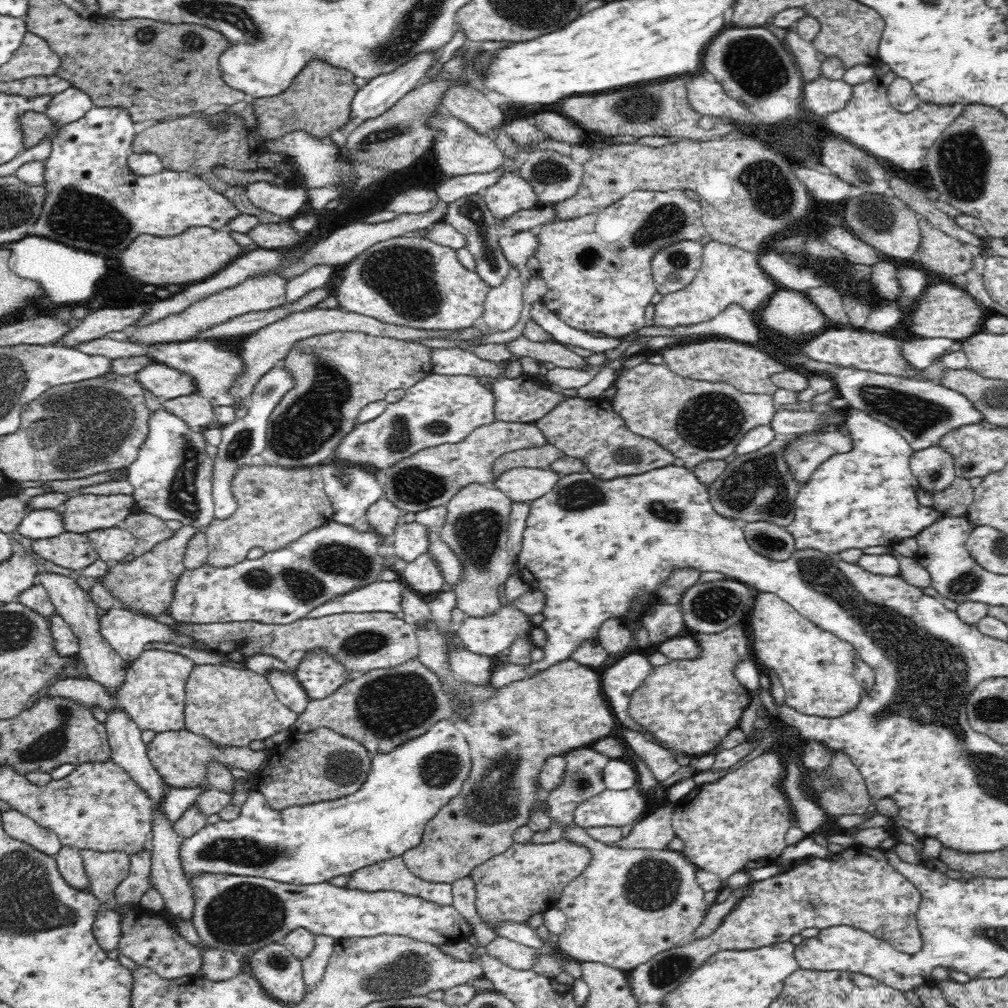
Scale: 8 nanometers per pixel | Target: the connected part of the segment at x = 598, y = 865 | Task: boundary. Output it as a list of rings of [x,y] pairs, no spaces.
[[[576,824],[564,826],[562,839],[590,851],[588,866],[562,888],[556,901],[556,906],[567,916],[566,928],[559,933],[557,946],[576,961],[600,962],[628,972],[649,962],[659,952],[688,940],[702,924],[709,905],[704,901],[704,890],[696,881],[697,868],[683,853],[672,849],[627,849],[605,845],[588,836],[586,829]]]

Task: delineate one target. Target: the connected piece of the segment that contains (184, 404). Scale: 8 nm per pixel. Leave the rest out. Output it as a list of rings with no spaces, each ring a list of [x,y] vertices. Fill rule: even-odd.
[[[198,392],[161,402],[172,414],[182,417],[188,426],[205,430],[215,421],[213,404]]]

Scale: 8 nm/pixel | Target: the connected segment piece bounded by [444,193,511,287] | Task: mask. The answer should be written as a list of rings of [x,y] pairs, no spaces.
[[[479,193],[470,194],[470,196],[462,196],[462,198],[454,200],[454,202],[448,202],[444,222],[456,227],[458,232],[467,236],[467,245],[465,247],[476,259],[477,267],[475,271],[488,282],[488,285],[490,287],[496,287],[502,284],[506,280],[511,266],[506,261],[500,245],[498,245],[498,236],[501,233],[501,229],[496,225],[496,218],[490,212],[484,197]]]

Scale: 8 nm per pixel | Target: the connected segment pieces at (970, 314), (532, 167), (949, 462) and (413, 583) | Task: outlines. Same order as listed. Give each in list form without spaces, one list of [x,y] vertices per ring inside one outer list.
[[[943,280],[936,284],[930,282],[922,292],[922,298],[914,302],[907,313],[911,317],[910,330],[916,337],[942,337],[956,342],[962,342],[982,331],[987,319],[977,300],[950,280]]]
[[[552,150],[526,155],[519,171],[536,191],[539,206],[574,196],[583,179],[582,164]]]
[[[938,445],[914,451],[909,465],[918,480],[919,489],[932,496],[948,490],[957,477],[952,455]]]
[[[427,551],[414,562],[406,565],[402,573],[402,581],[405,586],[416,591],[420,596],[428,595],[432,592],[440,592],[447,589],[447,586],[440,574],[440,569],[436,566],[432,556]]]

